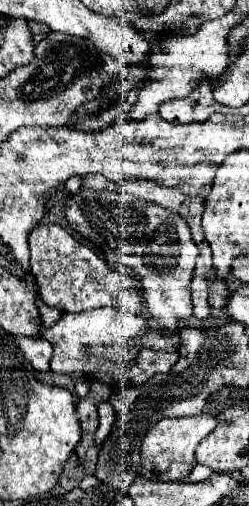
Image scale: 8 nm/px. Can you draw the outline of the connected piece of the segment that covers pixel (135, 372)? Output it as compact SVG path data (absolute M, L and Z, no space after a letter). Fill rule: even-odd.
M139 349L139 357L129 365L129 371L125 371L127 383L135 381L135 385L141 385L149 381L155 373L167 373L177 361L177 351L153 351L153 349Z

